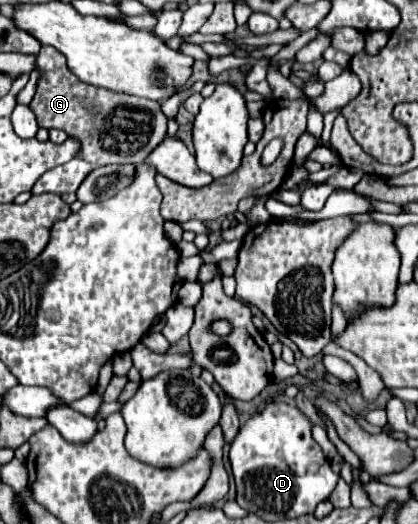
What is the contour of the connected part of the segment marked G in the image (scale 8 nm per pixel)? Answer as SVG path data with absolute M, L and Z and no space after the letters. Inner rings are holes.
M50 45L42 47L36 65L44 71L36 95L30 103L30 109L34 111L38 125L46 129L64 129L70 137L80 139L82 159L92 163L94 167L110 163L140 165L146 159L146 155L164 139L166 117L158 103L134 95L104 91L100 87L90 87L82 83L74 73L70 73L64 55ZM118 109L120 119L110 119L116 115Z

